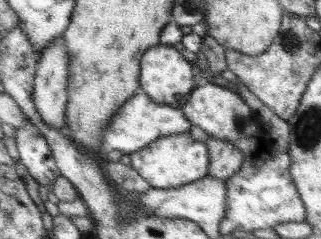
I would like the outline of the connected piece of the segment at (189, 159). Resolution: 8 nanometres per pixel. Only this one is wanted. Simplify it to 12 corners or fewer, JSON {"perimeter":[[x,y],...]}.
{"perimeter":[[189,131],[129,153],[152,188],[207,175],[209,151]]}

